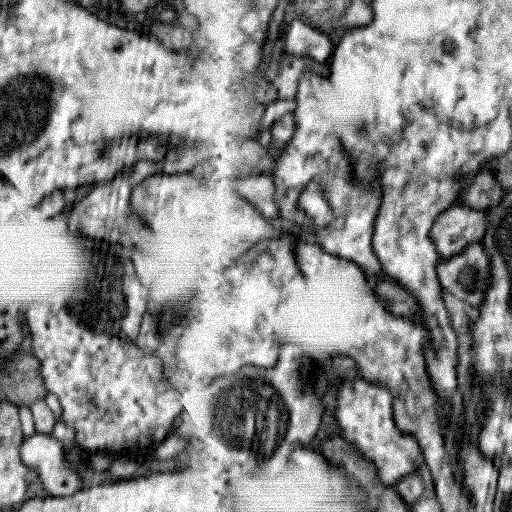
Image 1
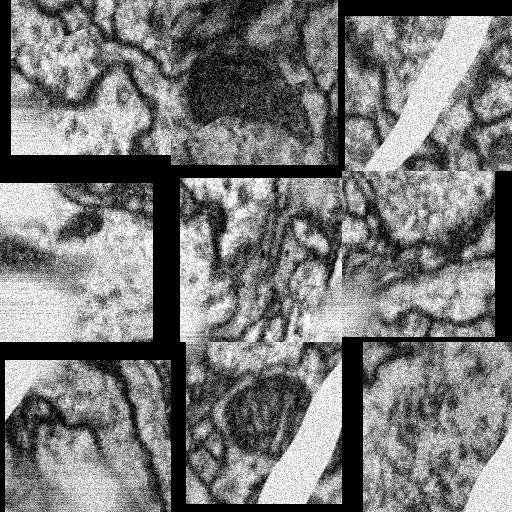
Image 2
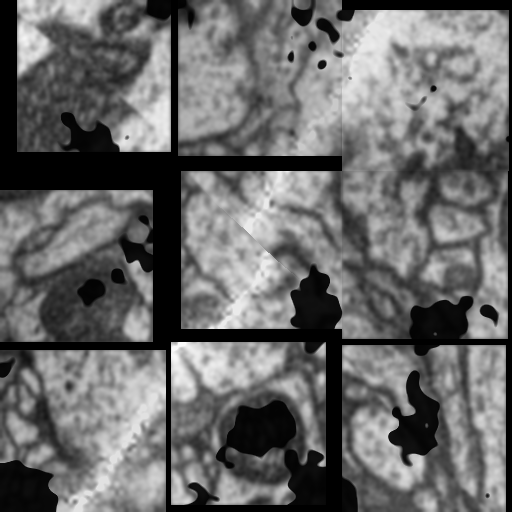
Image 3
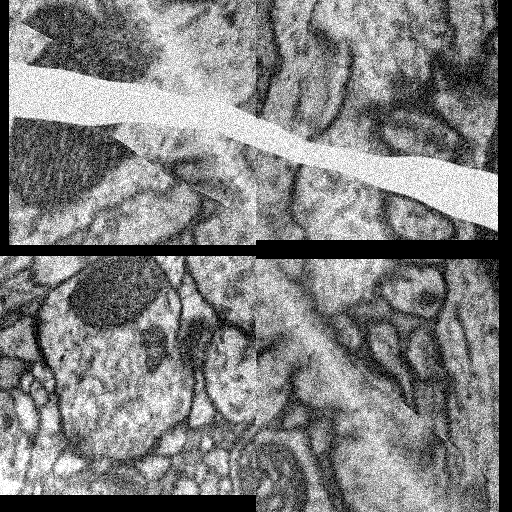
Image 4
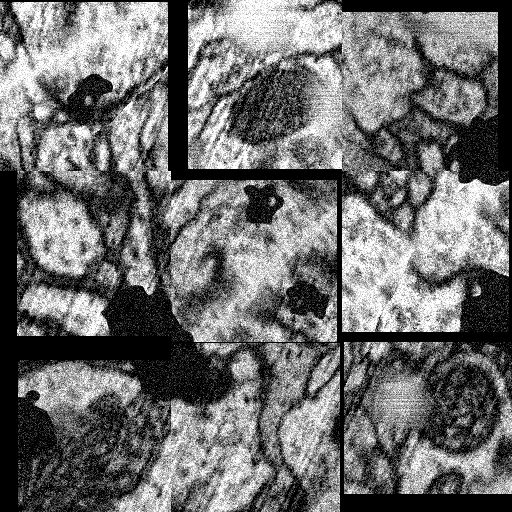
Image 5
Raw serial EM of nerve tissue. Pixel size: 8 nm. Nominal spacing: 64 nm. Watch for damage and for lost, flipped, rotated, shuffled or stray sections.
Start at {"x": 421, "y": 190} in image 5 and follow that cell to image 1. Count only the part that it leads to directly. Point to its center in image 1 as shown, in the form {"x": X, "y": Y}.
{"x": 284, "y": 130}

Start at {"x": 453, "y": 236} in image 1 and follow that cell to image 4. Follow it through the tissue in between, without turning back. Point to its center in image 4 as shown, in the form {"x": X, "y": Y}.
{"x": 414, "y": 224}

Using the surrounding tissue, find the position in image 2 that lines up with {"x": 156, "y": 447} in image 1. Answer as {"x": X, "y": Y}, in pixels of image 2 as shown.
{"x": 467, "y": 234}

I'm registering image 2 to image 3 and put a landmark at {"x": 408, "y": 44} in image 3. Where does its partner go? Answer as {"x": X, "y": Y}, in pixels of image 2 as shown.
{"x": 411, "y": 389}

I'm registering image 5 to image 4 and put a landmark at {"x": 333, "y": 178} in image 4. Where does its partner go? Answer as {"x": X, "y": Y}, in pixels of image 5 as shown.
{"x": 371, "y": 25}

